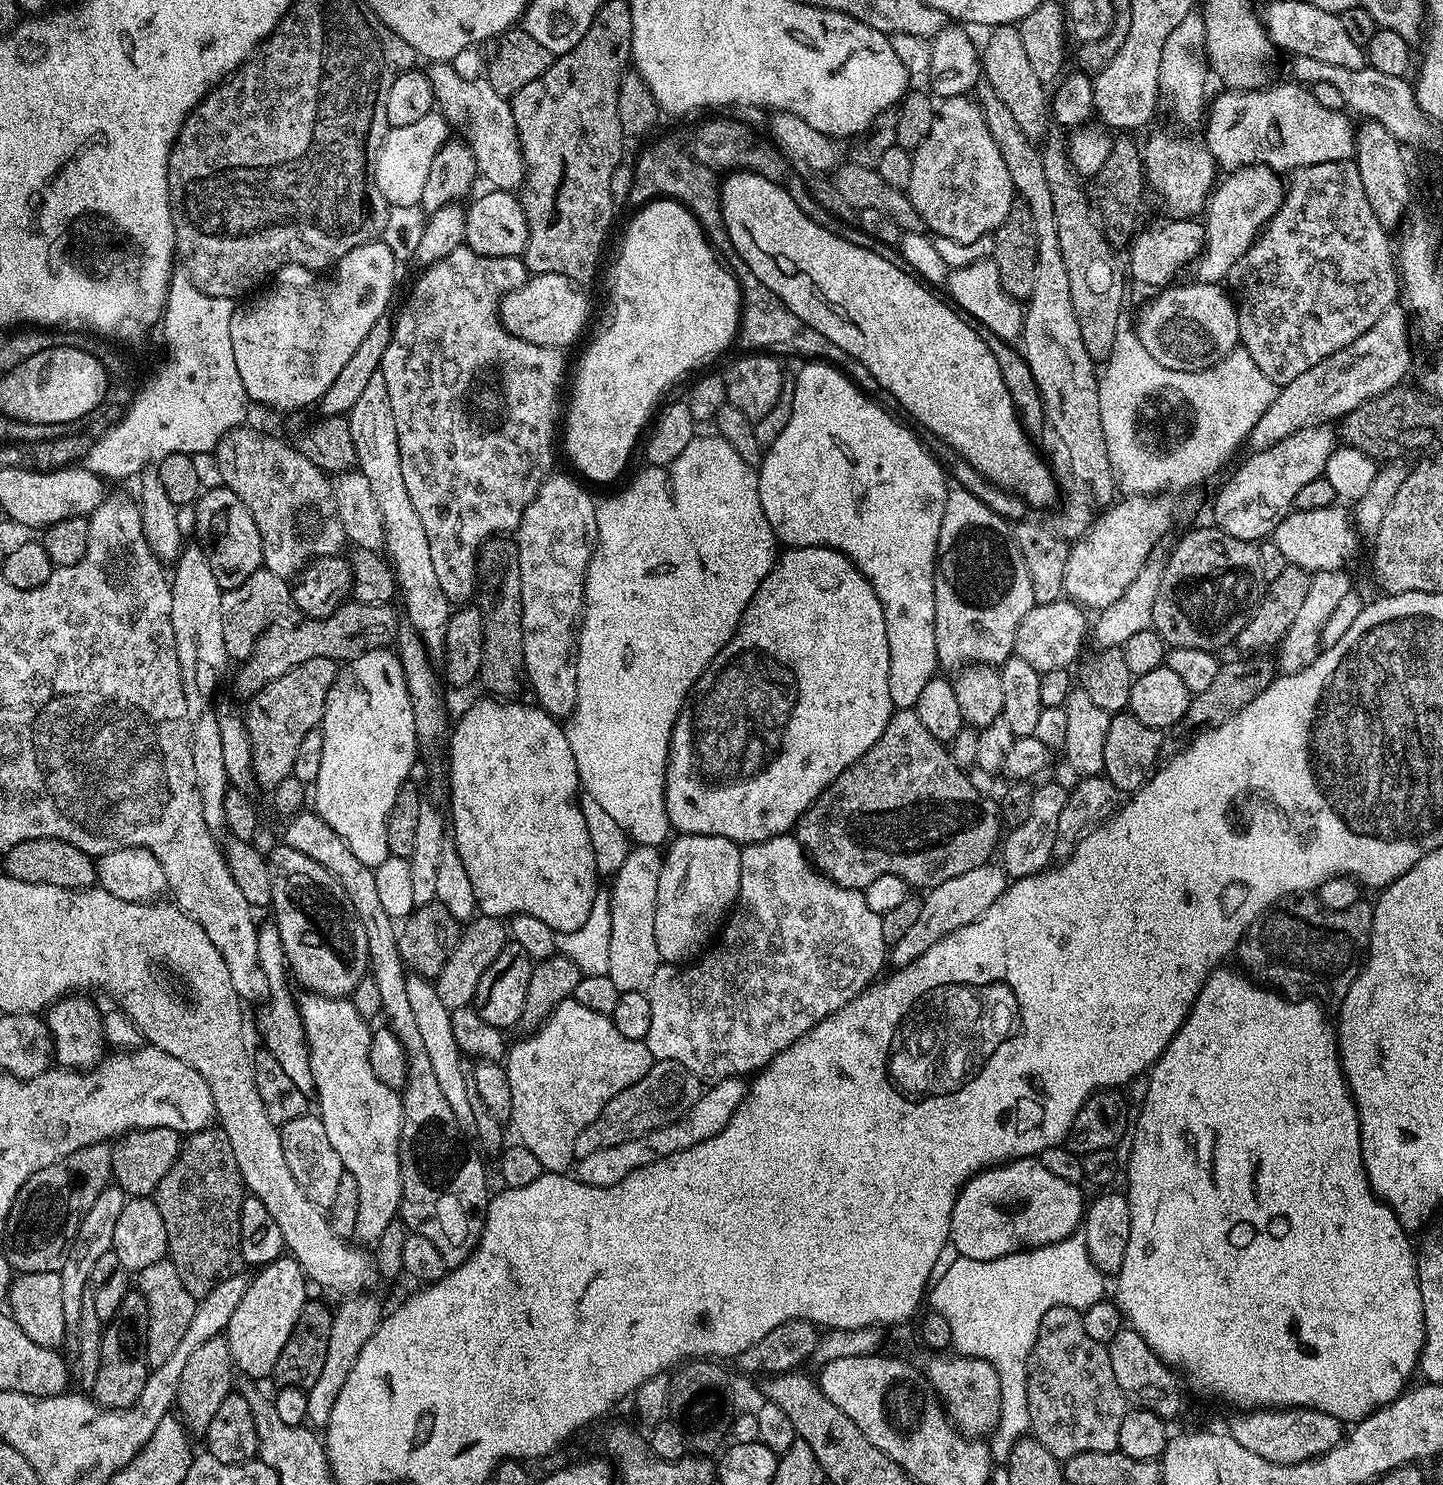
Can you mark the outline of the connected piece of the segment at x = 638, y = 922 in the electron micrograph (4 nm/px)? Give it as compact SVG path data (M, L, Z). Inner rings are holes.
M635 845L626 854L624 860L619 861L616 877L610 887L610 966L607 976L614 986L621 992L647 992L650 982L654 982L654 970L658 970L662 963L658 954L658 942L654 938L654 910L658 902L658 878L662 878L664 852L657 846Z

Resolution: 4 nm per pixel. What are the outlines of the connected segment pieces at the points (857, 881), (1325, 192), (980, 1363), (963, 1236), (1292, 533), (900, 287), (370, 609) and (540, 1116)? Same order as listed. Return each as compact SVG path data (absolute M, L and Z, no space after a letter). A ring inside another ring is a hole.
M902 708L893 711L891 718L886 722L882 738L878 738L878 742L874 742L874 746L870 746L870 750L866 750L866 754L862 754L858 762L851 764L841 776L834 778L834 782L830 782L830 786L822 790L820 797L808 807L807 812L801 814L794 835L804 851L810 854L815 867L828 879L833 880L835 884L841 884L844 888L863 890L866 886L870 886L870 882L874 882L874 878L882 878L882 874L898 874L898 878L905 880L913 889L931 890L958 874L966 874L966 870L974 870L974 866L989 863L997 851L998 841L1002 836L1000 828L1002 829L1002 821L997 801L986 798L971 785L967 771L961 770L952 761L951 751L941 741L936 740L934 734L926 730L926 726L922 726L922 718L918 718L913 709Z
M1355 159L1318 162L1314 166L1297 168L1291 173L1290 179L1286 184L1282 206L1278 206L1274 218L1269 224L1264 225L1260 235L1250 246L1250 250L1246 250L1246 254L1242 254L1242 258L1238 258L1238 262L1234 262L1234 266L1226 277L1226 284L1234 297L1238 314L1240 344L1248 351L1250 358L1254 358L1258 370L1262 370L1262 374L1266 374L1266 378L1270 378L1270 382L1274 382L1277 386L1294 382L1294 378L1298 378L1298 374L1306 374L1306 370L1318 366L1318 362L1330 358L1330 354L1350 346L1358 338L1362 338L1362 334L1366 334L1366 330L1370 330L1370 326L1374 326L1378 322L1378 318L1382 318L1386 314L1386 310L1394 307L1402 292L1402 281L1398 271L1398 260L1394 255L1394 244L1392 248L1391 242L1388 241L1389 229L1384 228L1382 222L1378 222L1374 210L1370 210L1370 198L1366 198L1366 189L1362 187L1362 178L1358 175Z
M936 1354L926 1368L926 1379L931 1391L938 1397L941 1405L946 1409L948 1419L963 1435L969 1438L988 1438L993 1435L1000 1417L1000 1383L994 1366L988 1360L979 1360L973 1356L959 1354Z
M1038 1158L1009 1160L1006 1164L986 1168L983 1172L979 1172L977 1176L972 1176L964 1183L964 1187L961 1188L958 1198L954 1202L954 1210L950 1214L950 1234L948 1235L951 1247L953 1249L956 1247L956 1250L954 1250L956 1256L965 1256L975 1260L997 1260L1015 1252L1026 1252L1029 1248L1041 1248L1047 1244L1062 1242L1067 1236L1073 1235L1081 1227L1086 1211L1086 1199L1084 1200L1084 1196L1080 1191L1082 1191L1081 1185L1065 1182L1063 1178L1050 1174L1050 1170L1046 1170L1046 1166L1042 1166L1042 1162Z
M1333 506L1326 510L1306 510L1305 512L1293 511L1290 518L1285 518L1281 524L1276 527L1274 533L1274 543L1282 554L1286 554L1289 565L1293 568L1302 568L1309 574L1318 572L1334 572L1345 567L1344 563L1356 552L1356 536L1358 529L1354 523L1353 517L1344 506Z
M737 170L727 173L720 185L720 209L734 250L740 255L742 262L746 262L746 266L750 266L750 270L756 275L758 282L762 282L762 286L769 288L791 312L798 314L798 318L802 318L802 322L814 326L814 330L826 334L826 338L830 338L830 342L834 342L834 346L838 346L846 354L858 358L862 362L862 366L866 366L866 370L870 370L870 374L874 374L874 378L878 378L881 389L885 393L888 391L918 423L925 424L931 435L937 436L942 442L949 444L955 452L967 458L970 466L974 466L974 470L981 472L986 480L994 482L1000 488L1014 490L1016 495L1021 496L1025 504L1033 509L1048 508L1052 503L1054 505L1057 503L1057 483L1052 477L1049 462L1035 447L1032 449L1028 445L1029 433L1016 413L1016 407L1010 398L1010 390L1002 378L998 358L992 352L991 343L947 299L939 300L932 293L935 291L931 287L925 286L911 271L905 270L899 263L896 265L894 261L887 260L882 253L871 252L870 249L863 248L862 245L855 244L854 241L847 240L846 237L839 236L836 232L831 232L828 224L819 225L800 209L796 199L789 194L783 184L778 184L757 172Z
M353 600L344 601L334 614L325 619L301 619L294 626L273 623L265 627L255 643L255 650L243 661L234 680L234 688L244 700L251 699L265 688L274 678L280 678L294 666L312 658L330 658L339 663L347 663L362 653L376 648L389 647L399 635L400 622L391 605L378 606L358 603Z
M571 998L556 1005L548 1019L529 1036L532 1036L529 1040L513 1043L506 1053L512 1103L510 1124L520 1135L517 1136L519 1143L525 1144L530 1154L538 1158L545 1173L564 1174L576 1160L574 1142L578 1142L578 1134L582 1134L598 1114L602 1114L610 1098L641 1080L652 1069L654 1061L645 1041L618 1034L618 1026L614 1026L611 1016L586 1010L586 1006Z

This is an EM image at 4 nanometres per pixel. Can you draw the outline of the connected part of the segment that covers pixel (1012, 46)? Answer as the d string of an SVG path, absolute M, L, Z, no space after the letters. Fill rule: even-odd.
M996 26L991 29L992 37L982 44L982 76L987 87L1006 105L1006 110L1018 122L1022 134L1033 142L1040 142L1050 131L1050 96L1045 85L1038 82L1030 61L1026 59L1026 50L1022 47L1020 29L1016 26Z

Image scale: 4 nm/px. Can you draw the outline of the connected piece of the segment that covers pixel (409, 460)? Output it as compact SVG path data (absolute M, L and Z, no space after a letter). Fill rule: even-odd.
M466 246L455 248L450 254L446 254L446 258L442 258L427 265L423 269L424 272L412 284L412 289L408 292L408 297L404 300L404 305L400 308L400 313L394 316L392 320L392 337L390 344L386 346L386 354L380 363L379 372L386 378L386 390L390 390L390 410L394 410L394 426L398 430L398 454L402 458L402 478L406 482L406 494L410 494L410 502L414 505L414 510L418 514L418 519L421 520L422 526L426 529L426 542L430 542L430 558L434 565L434 574L438 578L438 583L442 585L442 594L446 594L449 602L468 602L473 599L474 593L478 588L478 573L476 571L476 561L480 558L480 548L484 545L485 540L492 539L493 536L504 536L505 534L515 533L522 522L522 514L526 510L526 506L530 506L530 502L538 494L538 490L544 485L548 479L552 468L552 439L557 439L558 436L558 416L556 420L556 399L560 396L560 383L564 380L564 355L565 353L558 348L547 348L546 346L538 346L526 342L522 338L518 338L514 334L510 334L505 330L504 325L500 323L498 309L500 307L500 298L505 296L512 289L522 286L528 280L530 275L528 267L524 265L523 259L519 256L507 256L506 258L490 258L482 254L474 254Z

